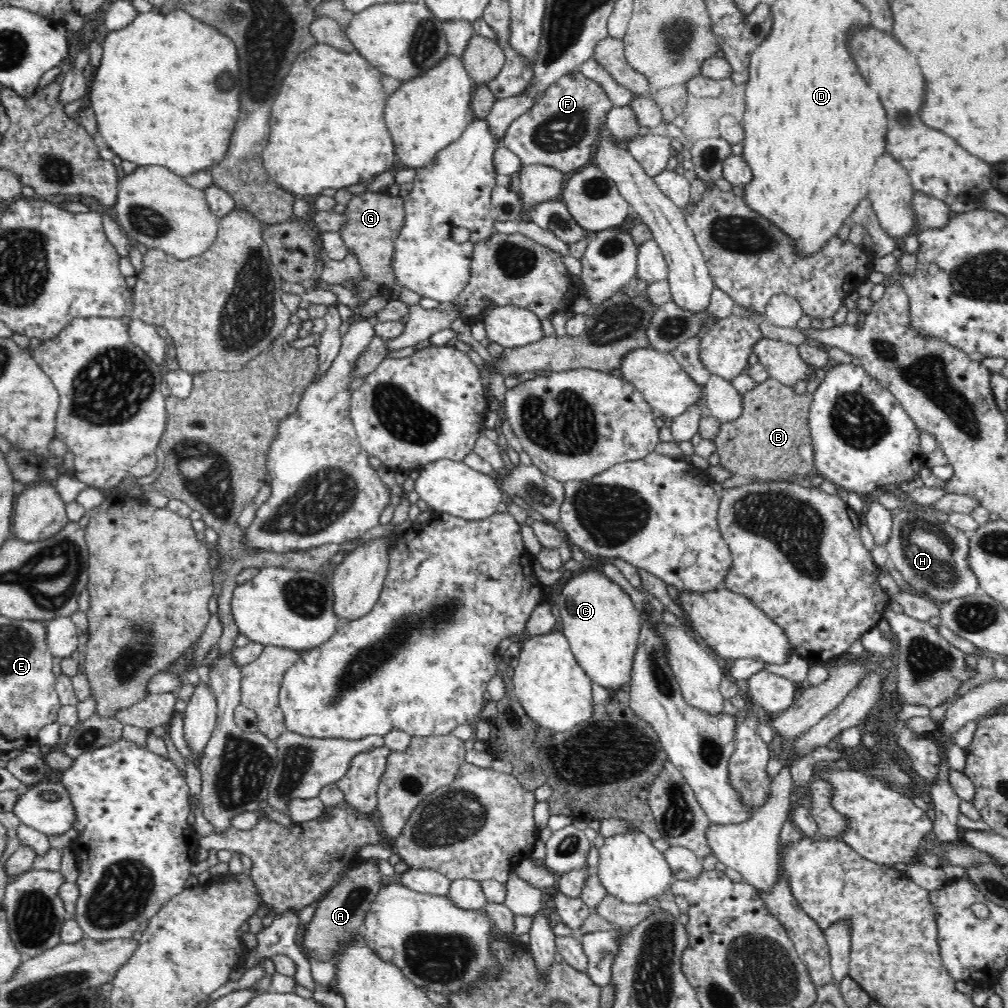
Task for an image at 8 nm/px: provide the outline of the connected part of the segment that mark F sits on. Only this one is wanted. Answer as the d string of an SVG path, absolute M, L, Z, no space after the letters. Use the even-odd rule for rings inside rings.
M579 70L574 78L563 77L555 81L547 92L535 101L535 105L522 116L519 116L501 138L502 144L514 155L520 158L524 166L545 165L555 168L564 174L576 173L591 162L594 156L594 142L596 142L596 126L606 125L606 116L614 103L605 94L604 88L598 82L585 78Z

